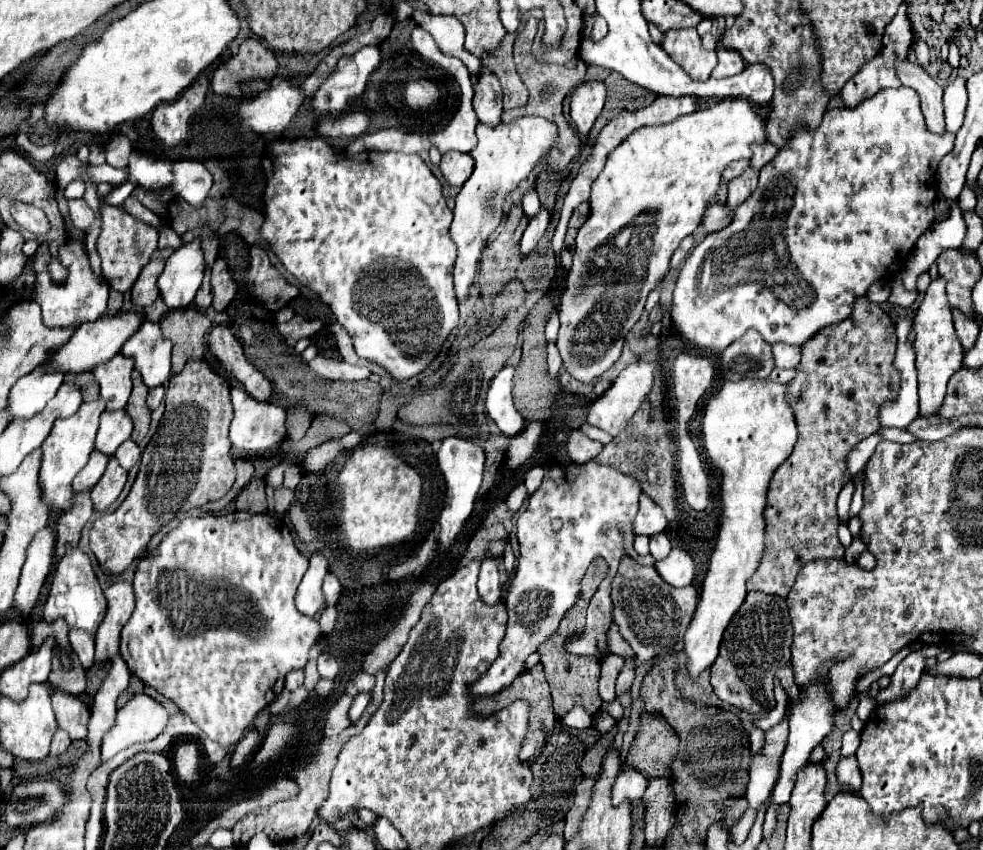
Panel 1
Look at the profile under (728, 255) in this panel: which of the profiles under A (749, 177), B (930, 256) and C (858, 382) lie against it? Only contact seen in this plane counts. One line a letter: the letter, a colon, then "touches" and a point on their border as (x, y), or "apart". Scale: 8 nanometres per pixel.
A: touches (751, 193)
B: touches (914, 245)
C: touches (833, 324)

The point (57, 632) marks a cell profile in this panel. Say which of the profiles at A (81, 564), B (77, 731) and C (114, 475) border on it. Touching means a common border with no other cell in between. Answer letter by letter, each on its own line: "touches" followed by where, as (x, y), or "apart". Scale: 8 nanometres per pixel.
A: touches (69, 640)
B: touches (67, 692)
C: apart

